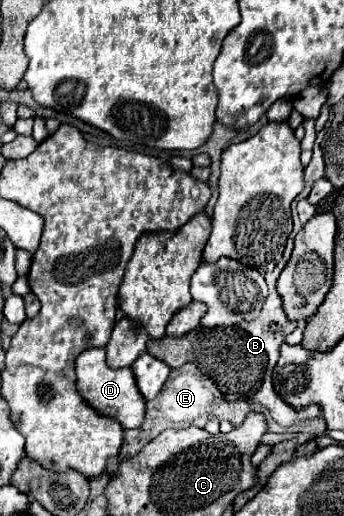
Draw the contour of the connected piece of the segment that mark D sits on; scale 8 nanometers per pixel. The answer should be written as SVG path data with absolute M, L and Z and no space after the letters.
M89 348L75 360L77 370L77 392L79 396L99 414L115 418L121 422L123 428L139 428L145 418L145 400L137 390L133 372L129 368L113 370L105 362L103 348Z

